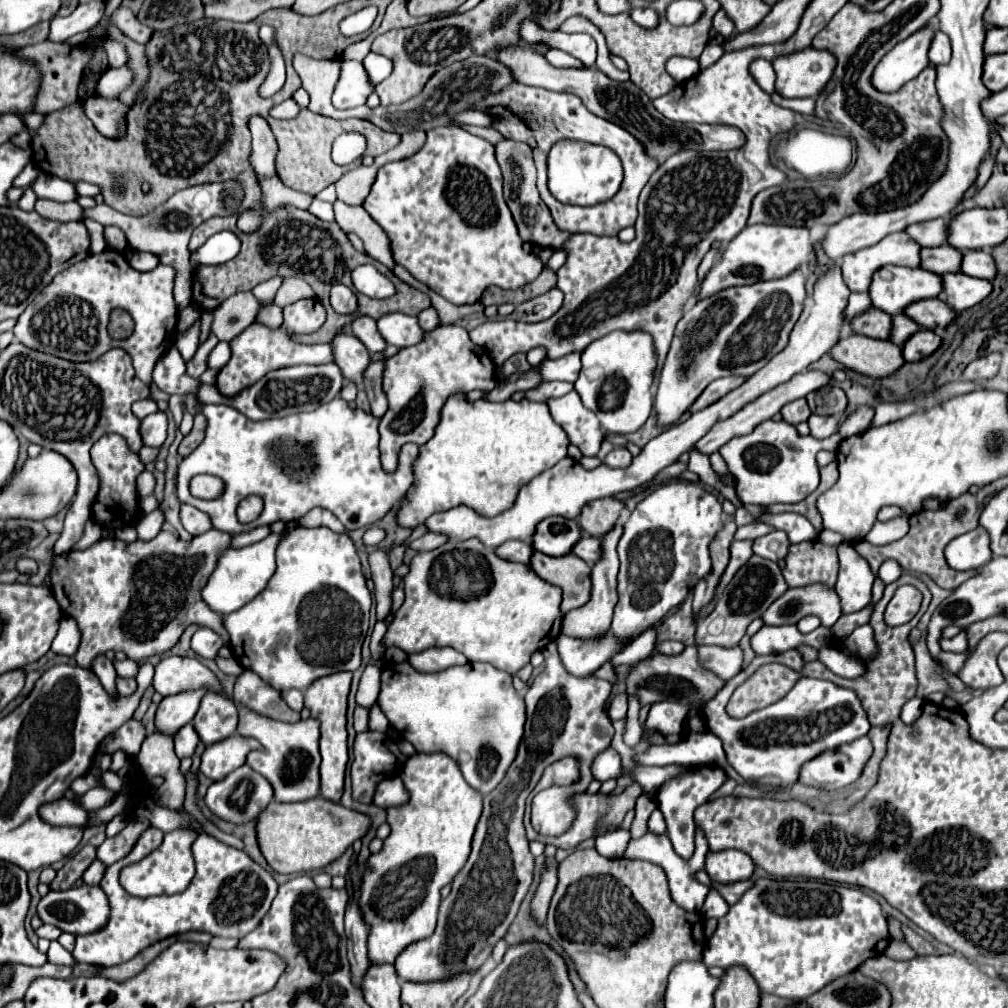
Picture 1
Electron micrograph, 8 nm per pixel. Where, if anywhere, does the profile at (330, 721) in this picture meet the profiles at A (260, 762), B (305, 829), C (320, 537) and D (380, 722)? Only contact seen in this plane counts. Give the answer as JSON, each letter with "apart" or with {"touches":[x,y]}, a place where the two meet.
{"A":{"touches":[319,752]},"B":{"touches":[329,799]},"C":{"touches":[324,676]},"D":"apart"}

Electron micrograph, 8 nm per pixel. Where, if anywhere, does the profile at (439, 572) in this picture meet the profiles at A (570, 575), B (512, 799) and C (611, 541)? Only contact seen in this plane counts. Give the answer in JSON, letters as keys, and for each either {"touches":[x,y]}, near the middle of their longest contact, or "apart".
{"A":{"touches":[551,584]},"B":{"touches":[547,643]},"C":{"touches":[561,623]}}

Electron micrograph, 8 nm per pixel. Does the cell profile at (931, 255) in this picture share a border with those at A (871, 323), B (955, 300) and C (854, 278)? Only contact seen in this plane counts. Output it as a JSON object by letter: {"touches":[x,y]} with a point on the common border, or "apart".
{"A":"apart","B":{"touches":[950,272]},"C":{"touches":[919,256]}}

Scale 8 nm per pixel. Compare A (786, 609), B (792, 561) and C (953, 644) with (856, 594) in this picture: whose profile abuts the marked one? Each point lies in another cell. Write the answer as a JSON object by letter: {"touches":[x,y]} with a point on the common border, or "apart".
{"A":{"touches":[838,599]},"B":{"touches":[839,565]},"C":"apart"}

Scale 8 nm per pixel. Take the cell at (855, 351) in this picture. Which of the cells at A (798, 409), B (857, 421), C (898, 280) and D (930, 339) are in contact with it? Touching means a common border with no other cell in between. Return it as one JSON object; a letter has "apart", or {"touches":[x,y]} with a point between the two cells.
{"A":"apart","B":"apart","C":"apart","D":{"touches":[902,354]}}

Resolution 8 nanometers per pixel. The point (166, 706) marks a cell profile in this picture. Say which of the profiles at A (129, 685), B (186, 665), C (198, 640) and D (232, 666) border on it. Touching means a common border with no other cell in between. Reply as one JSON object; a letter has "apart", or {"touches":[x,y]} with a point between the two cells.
{"A":"apart","B":{"touches":[187,689]},"C":"apart","D":"apart"}

